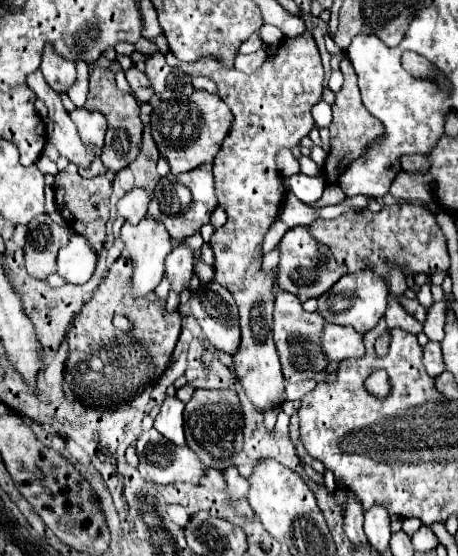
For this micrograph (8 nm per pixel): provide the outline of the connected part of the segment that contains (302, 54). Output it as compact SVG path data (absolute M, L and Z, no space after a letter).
M304 31L298 37L282 39L278 51L274 55L270 55L264 61L264 65L250 75L238 71L236 67L226 67L220 59L210 57L210 55L198 57L196 61L190 61L190 63L178 61L176 67L178 67L178 71L182 71L190 77L196 77L196 75L210 77L218 87L220 99L224 103L228 103L228 109L232 111L232 117L234 117L230 133L228 133L226 141L222 143L220 153L214 159L214 181L216 181L218 205L226 209L228 221L212 235L210 247L212 247L214 257L216 257L216 263L214 263L216 281L234 295L238 311L240 311L242 341L240 341L238 351L232 355L230 369L232 369L236 381L240 383L240 387L244 389L246 397L252 401L252 405L258 411L268 411L270 407L280 405L284 401L284 379L282 379L280 359L278 359L278 353L276 353L276 347L272 341L272 329L270 329L272 303L274 303L274 295L272 295L274 275L264 275L260 271L262 237L264 237L266 229L270 227L270 221L274 219L274 215L278 215L278 209L282 203L282 193L286 193L286 189L282 189L282 175L276 169L274 155L280 147L298 145L300 139L306 137L310 133L310 129L314 127L314 119L310 115L310 109L312 109L312 105L316 105L322 99L322 91L324 91L324 85L322 85L324 69L322 69L320 53L316 49L312 35L308 31Z

